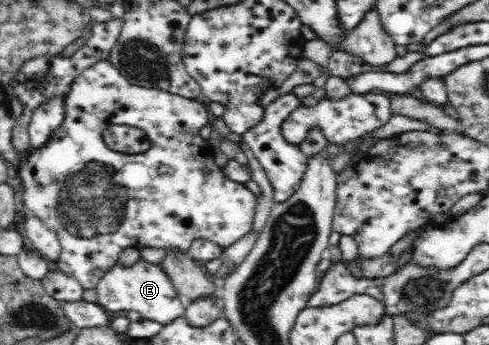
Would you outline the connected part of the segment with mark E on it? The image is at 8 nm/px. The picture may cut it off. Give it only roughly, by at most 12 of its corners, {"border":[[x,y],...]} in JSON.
{"border":[[158,264],[112,265],[96,287],[106,311],[164,326],[187,303]]}

